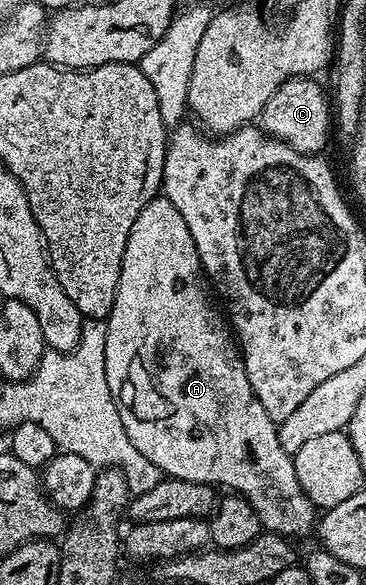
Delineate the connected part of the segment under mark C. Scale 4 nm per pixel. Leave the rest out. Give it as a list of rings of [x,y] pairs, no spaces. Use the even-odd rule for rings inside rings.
[[[292,78],[286,80],[283,85],[273,94],[273,98],[269,98],[269,102],[265,102],[263,114],[261,117],[261,127],[264,132],[280,139],[287,141],[289,146],[293,146],[299,152],[308,154],[319,154],[324,150],[327,144],[327,135],[333,132],[333,108],[327,98],[329,96],[323,93],[323,88],[318,84],[315,78]]]

